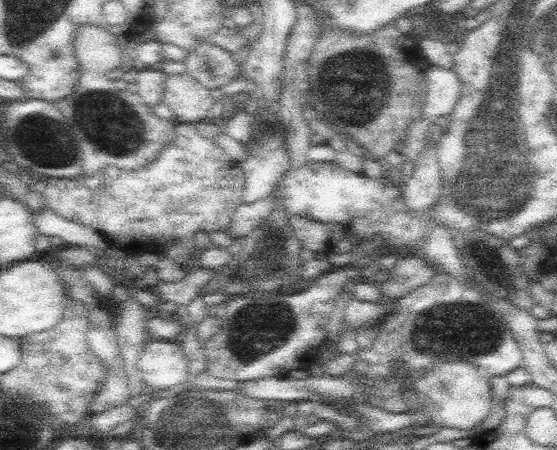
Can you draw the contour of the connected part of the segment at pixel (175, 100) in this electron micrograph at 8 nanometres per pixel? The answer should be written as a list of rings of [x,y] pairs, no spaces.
[[[187,72],[167,75],[163,102],[171,109],[179,122],[209,120],[214,104],[220,102],[212,97],[204,83],[192,78]]]

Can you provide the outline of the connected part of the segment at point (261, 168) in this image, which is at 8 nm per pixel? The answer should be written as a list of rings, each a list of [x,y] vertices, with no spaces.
[[[274,102],[272,108],[266,108],[263,103],[259,104],[259,109],[256,114],[246,112],[244,109],[236,112],[228,122],[222,123],[225,128],[225,134],[242,142],[250,152],[242,164],[242,172],[244,172],[244,192],[242,200],[246,204],[254,204],[258,200],[264,200],[266,196],[272,194],[272,190],[276,188],[276,184],[280,178],[286,174],[289,168],[288,150],[284,144],[284,126],[278,120],[279,102]]]

